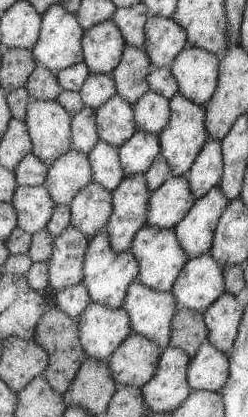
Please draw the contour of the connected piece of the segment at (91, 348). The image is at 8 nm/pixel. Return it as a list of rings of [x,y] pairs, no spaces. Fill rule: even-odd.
[[[92,301],[79,318],[80,338],[88,357],[109,359],[134,332],[131,314],[124,307],[115,309]]]

